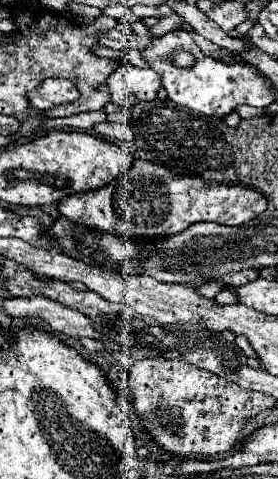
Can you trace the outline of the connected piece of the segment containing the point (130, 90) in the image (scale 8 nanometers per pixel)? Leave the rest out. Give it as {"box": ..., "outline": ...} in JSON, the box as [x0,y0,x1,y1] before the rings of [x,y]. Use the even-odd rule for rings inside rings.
{"box":[107,62,161,108],"outline":[[[129,62],[121,64],[107,80],[111,102],[127,108],[133,102],[155,100],[161,88],[161,76],[151,68],[137,68]]]}

